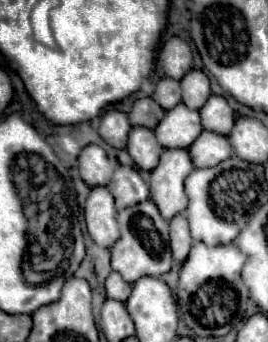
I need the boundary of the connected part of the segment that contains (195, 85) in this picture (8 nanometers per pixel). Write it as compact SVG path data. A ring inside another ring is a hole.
M191 69L189 75L181 79L181 91L183 91L183 103L189 109L201 109L211 95L209 77L199 69Z

